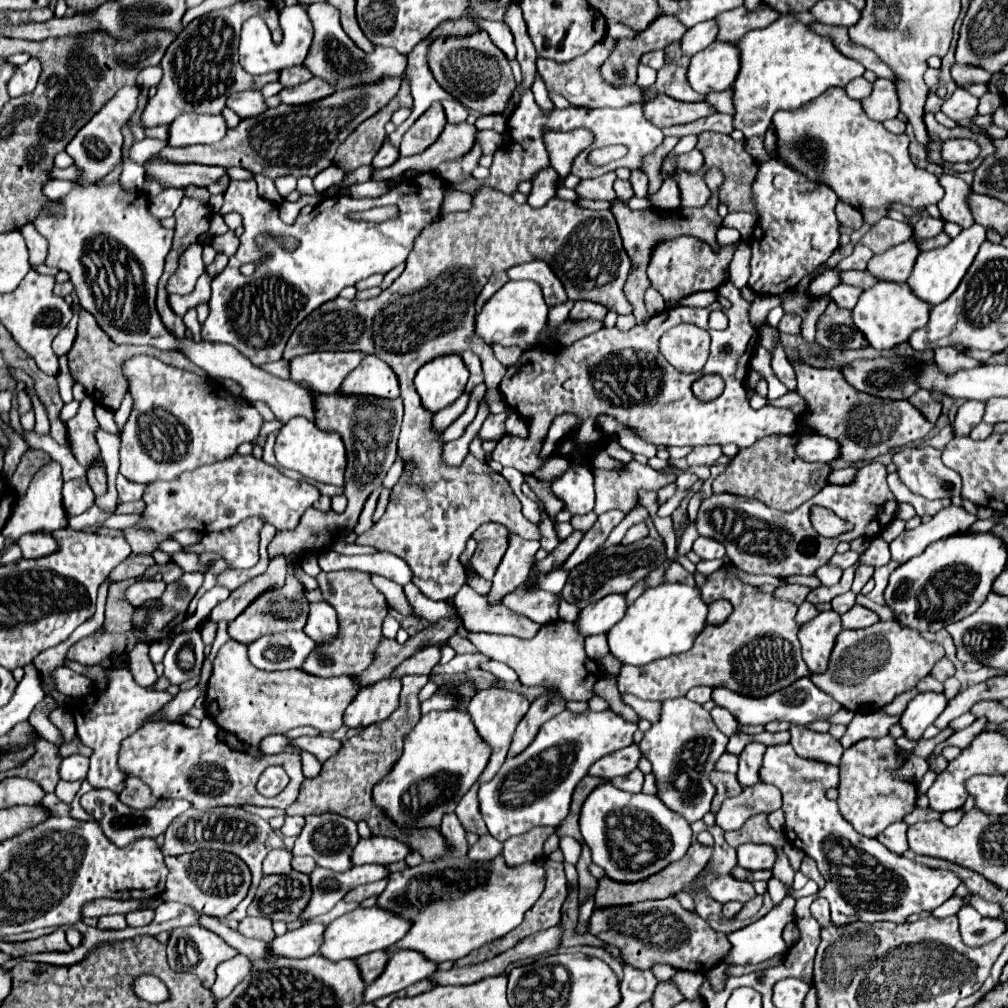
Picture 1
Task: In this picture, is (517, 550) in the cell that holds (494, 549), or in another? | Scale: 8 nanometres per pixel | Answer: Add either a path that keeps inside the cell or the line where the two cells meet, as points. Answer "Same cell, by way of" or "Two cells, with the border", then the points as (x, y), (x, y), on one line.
Two cells, with the border (492, 581), (506, 553), (509, 533)

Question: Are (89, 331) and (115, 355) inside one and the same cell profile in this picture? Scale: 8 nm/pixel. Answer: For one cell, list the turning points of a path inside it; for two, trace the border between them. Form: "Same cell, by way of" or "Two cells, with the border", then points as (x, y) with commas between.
Same cell, by way of (98, 347)

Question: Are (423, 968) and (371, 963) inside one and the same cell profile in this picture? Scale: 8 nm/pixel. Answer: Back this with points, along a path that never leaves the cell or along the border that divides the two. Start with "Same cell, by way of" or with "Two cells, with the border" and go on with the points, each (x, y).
Two cells, with the border (367, 985), (371, 984), (382, 974), (388, 963), (389, 955)

